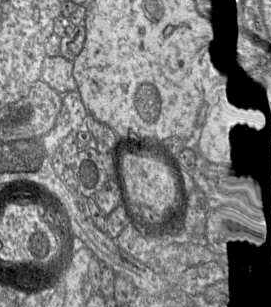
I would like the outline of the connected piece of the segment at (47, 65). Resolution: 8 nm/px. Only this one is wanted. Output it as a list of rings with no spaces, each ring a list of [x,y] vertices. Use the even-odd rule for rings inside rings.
[[[46,56],[42,64],[40,80],[61,95],[75,91],[73,61],[61,56]]]

